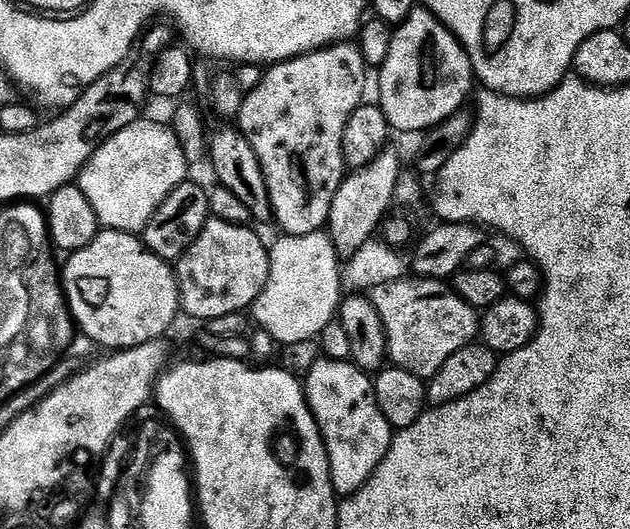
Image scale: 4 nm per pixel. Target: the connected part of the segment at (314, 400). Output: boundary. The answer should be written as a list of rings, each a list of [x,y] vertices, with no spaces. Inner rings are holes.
[[[321,358],[314,362],[302,387],[308,400],[308,409],[320,427],[328,451],[332,485],[337,497],[353,496],[378,470],[392,445],[394,429],[378,406],[373,377],[363,368],[346,360]]]

